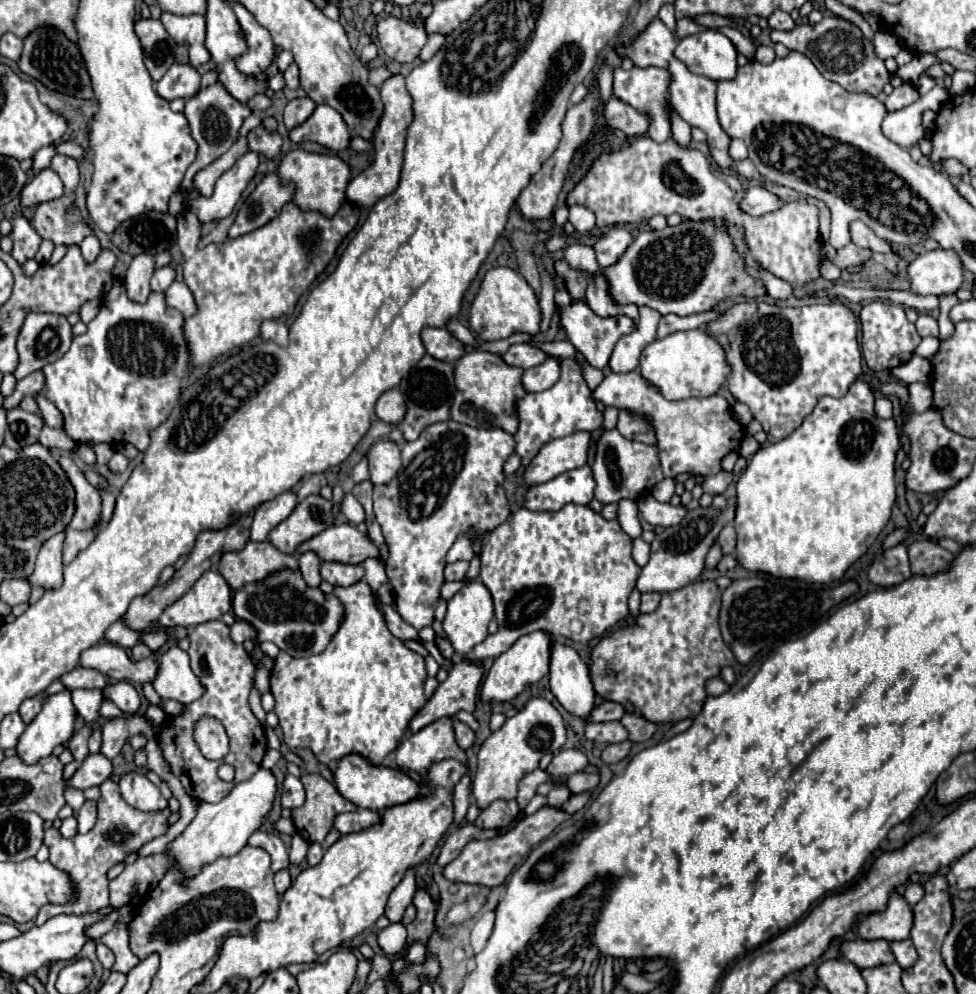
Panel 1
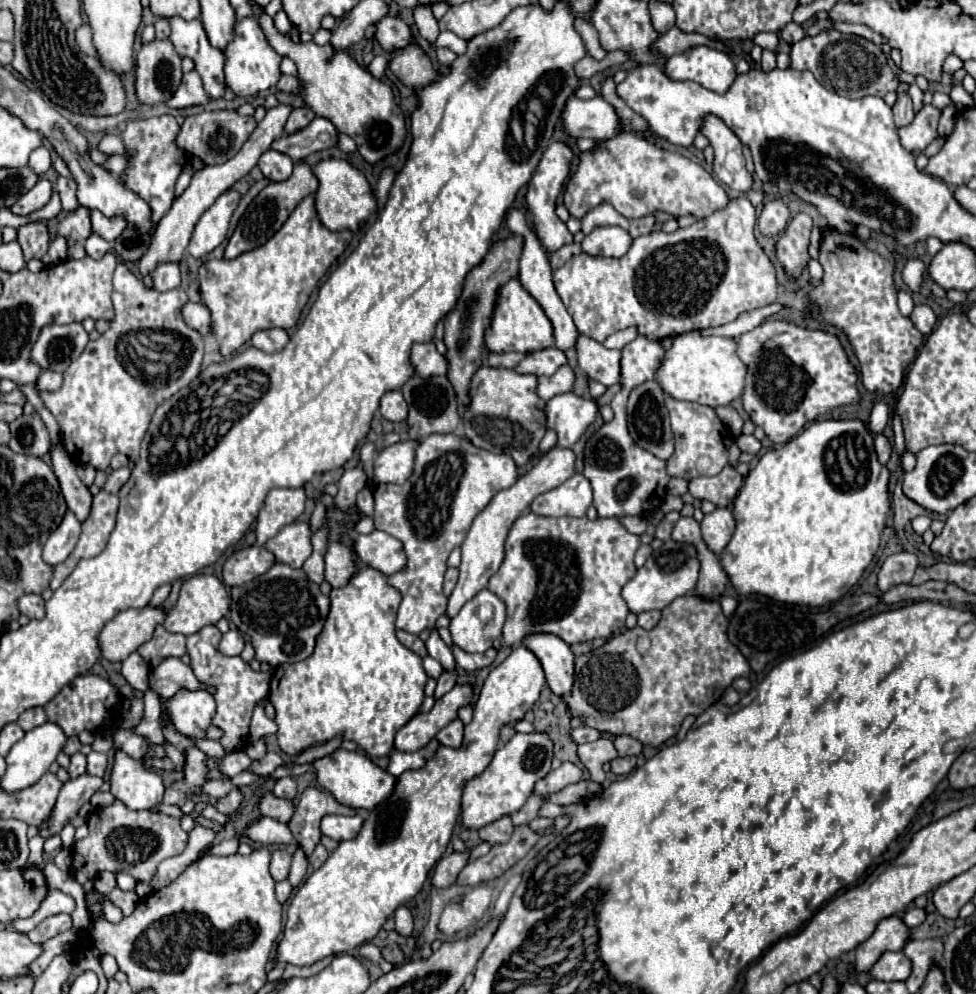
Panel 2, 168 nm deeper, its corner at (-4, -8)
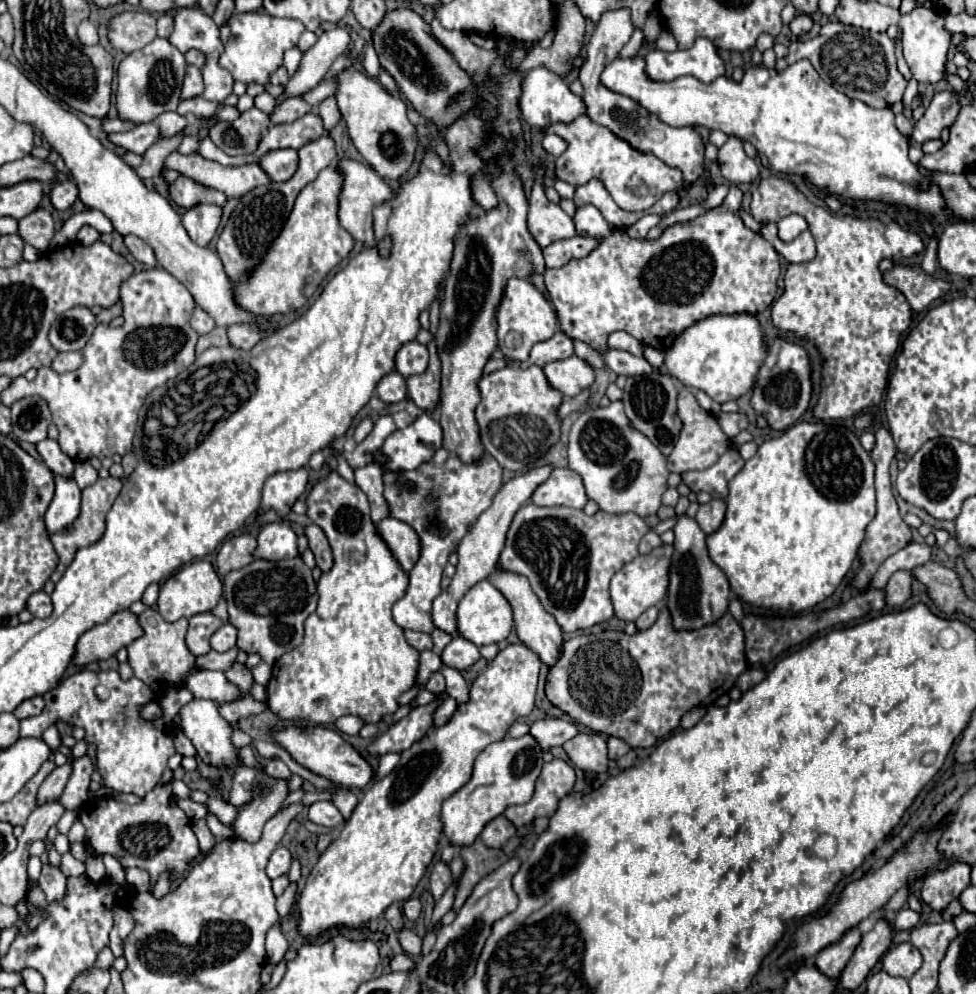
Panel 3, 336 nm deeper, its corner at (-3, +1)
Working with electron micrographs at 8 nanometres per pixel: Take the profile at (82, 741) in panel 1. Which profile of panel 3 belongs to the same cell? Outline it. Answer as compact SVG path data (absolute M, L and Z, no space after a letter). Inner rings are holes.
M59 747L59 751L67 757L67 763L61 767L55 767L55 771L45 779L45 783L39 787L37 793L37 803L45 803L51 799L61 797L69 777L71 777L71 769L73 769L73 757L71 757L71 749L69 747Z

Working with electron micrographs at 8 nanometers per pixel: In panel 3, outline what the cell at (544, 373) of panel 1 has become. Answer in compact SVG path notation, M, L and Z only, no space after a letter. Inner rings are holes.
M575 355L569 359L563 359L563 361L547 363L543 367L543 371L545 371L549 385L553 389L557 389L559 393L563 393L565 397L579 395L595 379L593 369L583 359L579 359Z

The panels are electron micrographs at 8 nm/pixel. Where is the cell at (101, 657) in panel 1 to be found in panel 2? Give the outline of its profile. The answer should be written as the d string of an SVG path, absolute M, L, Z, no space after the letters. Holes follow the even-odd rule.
M168 658L160 666L150 672L150 688L158 692L164 700L174 696L178 688L206 688L206 692L214 694L214 688L202 684L190 666L186 666L180 658Z

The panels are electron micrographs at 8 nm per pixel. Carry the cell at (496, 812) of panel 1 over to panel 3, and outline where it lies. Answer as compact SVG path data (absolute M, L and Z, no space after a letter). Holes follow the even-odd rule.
M499 815L493 821L489 821L481 831L481 839L487 847L503 847L513 835L515 835L515 825L505 815Z

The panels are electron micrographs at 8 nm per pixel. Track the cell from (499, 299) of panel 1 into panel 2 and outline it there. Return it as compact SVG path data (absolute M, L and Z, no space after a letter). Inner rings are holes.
M512 278L500 288L496 310L492 316L492 324L486 332L486 348L490 352L520 352L530 354L536 350L544 350L554 346L554 332L548 316L540 308L540 304L522 288L522 284Z

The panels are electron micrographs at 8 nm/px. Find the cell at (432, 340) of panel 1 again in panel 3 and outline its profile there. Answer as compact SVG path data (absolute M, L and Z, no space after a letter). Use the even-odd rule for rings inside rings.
M409 341L405 343L395 357L395 371L401 373L403 377L409 375L419 375L427 369L429 363L429 351L425 345L421 345L419 341Z

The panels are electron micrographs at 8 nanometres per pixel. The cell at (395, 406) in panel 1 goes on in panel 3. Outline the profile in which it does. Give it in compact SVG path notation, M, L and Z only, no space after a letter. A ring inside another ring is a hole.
M393 371L391 375L385 375L377 385L377 395L385 403L399 403L407 397L407 385L405 377Z

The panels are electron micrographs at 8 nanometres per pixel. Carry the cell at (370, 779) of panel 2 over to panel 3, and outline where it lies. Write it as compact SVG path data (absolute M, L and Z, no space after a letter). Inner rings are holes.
M289 727L289 729L283 729L275 735L275 741L279 741L289 753L291 757L303 765L305 769L337 783L337 785L343 785L347 789L365 789L371 779L373 779L373 769L371 765L333 729L325 729L325 727L315 727L313 733L309 733L309 727L307 729L301 729L301 727Z

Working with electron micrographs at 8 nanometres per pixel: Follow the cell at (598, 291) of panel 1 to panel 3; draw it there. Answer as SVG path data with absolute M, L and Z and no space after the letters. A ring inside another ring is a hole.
M615 331L615 333L611 333L609 339L607 339L607 343L609 343L609 347L617 347L617 349L623 349L623 351L629 351L629 353L641 357L641 347L643 347L643 345L641 345L633 335L629 335L629 333L625 333L625 331Z

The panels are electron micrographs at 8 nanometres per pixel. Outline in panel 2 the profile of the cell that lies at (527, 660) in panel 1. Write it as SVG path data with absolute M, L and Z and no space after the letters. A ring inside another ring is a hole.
M526 646L514 648L502 664L492 668L474 704L474 718L470 724L464 726L462 746L438 746L434 756L426 760L424 768L404 772L398 778L390 798L386 798L368 814L358 836L340 842L340 846L328 856L328 860L298 888L288 908L288 920L282 942L278 944L278 962L308 966L326 956L348 952L374 938L378 930L384 926L386 918L420 892L430 868L436 864L436 860L440 860L450 842L454 824L460 816L460 798L466 782L490 764L500 740L502 726L516 724L518 720L522 720L524 714L532 710L544 684L544 670L538 658Z

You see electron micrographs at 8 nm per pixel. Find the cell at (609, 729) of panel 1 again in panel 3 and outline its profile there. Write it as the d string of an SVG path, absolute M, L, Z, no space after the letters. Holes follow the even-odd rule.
M579 733L577 737L569 739L563 749L567 751L569 759L583 771L603 773L607 771L607 741L599 733Z

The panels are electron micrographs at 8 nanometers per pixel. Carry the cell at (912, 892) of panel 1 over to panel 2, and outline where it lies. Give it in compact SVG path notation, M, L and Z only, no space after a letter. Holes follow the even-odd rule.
M912 906L912 908L908 908L908 910L904 912L902 920L904 920L904 924L906 924L908 928L916 928L916 926L920 926L920 924L926 920L926 912L920 910L920 908L916 908L916 906Z

